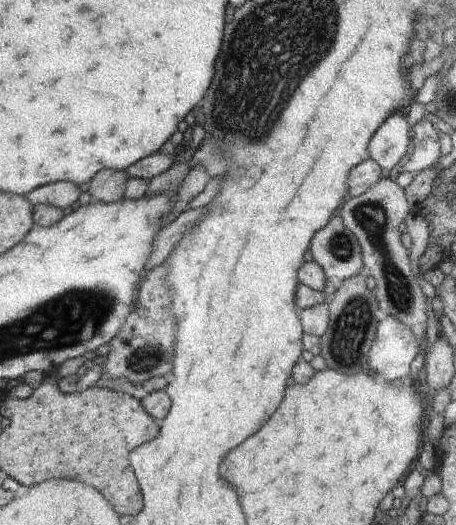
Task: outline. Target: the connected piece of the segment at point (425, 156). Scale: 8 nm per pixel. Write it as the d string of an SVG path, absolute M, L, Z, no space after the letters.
M418 117L410 128L410 149L407 152L409 159L403 164L403 172L419 172L429 168L440 157L437 132L431 124L430 117Z

